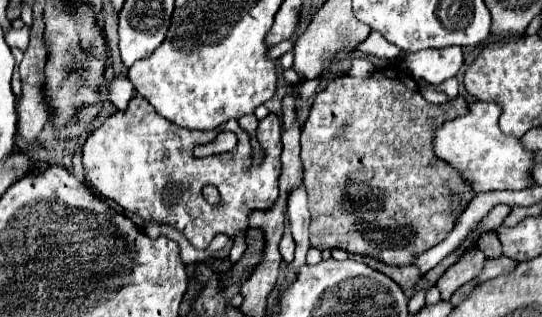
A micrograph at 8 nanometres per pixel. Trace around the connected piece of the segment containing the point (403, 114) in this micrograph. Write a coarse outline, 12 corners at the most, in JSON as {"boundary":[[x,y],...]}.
{"boundary":[[403,67],[321,89],[311,245],[415,265],[475,197],[433,153],[465,97]]}

